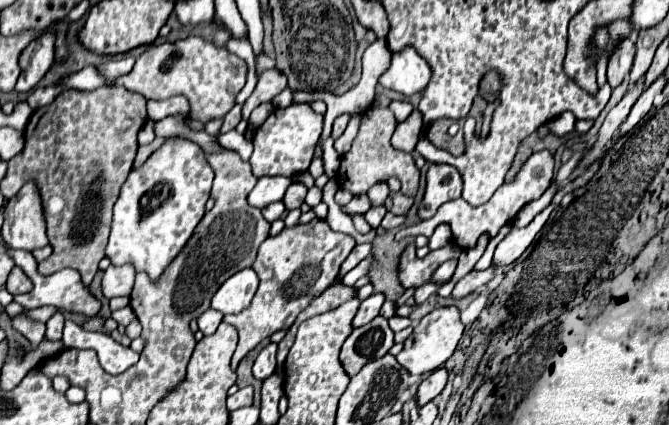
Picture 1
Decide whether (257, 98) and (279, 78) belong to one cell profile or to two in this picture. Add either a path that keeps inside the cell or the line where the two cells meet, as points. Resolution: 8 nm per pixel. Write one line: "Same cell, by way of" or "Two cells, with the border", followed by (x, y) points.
Same cell, by way of (266, 87)

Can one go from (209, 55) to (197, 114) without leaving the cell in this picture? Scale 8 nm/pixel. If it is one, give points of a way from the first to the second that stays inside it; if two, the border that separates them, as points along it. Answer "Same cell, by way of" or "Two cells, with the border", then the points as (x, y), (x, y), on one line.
Same cell, by way of (213, 87)

